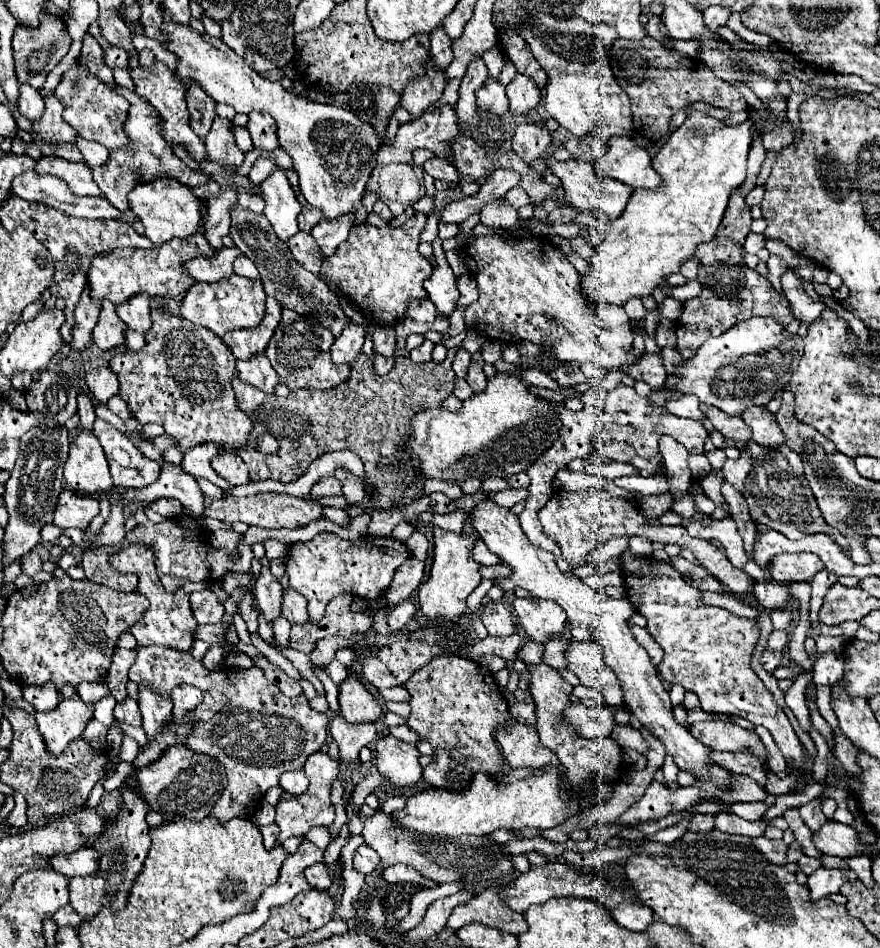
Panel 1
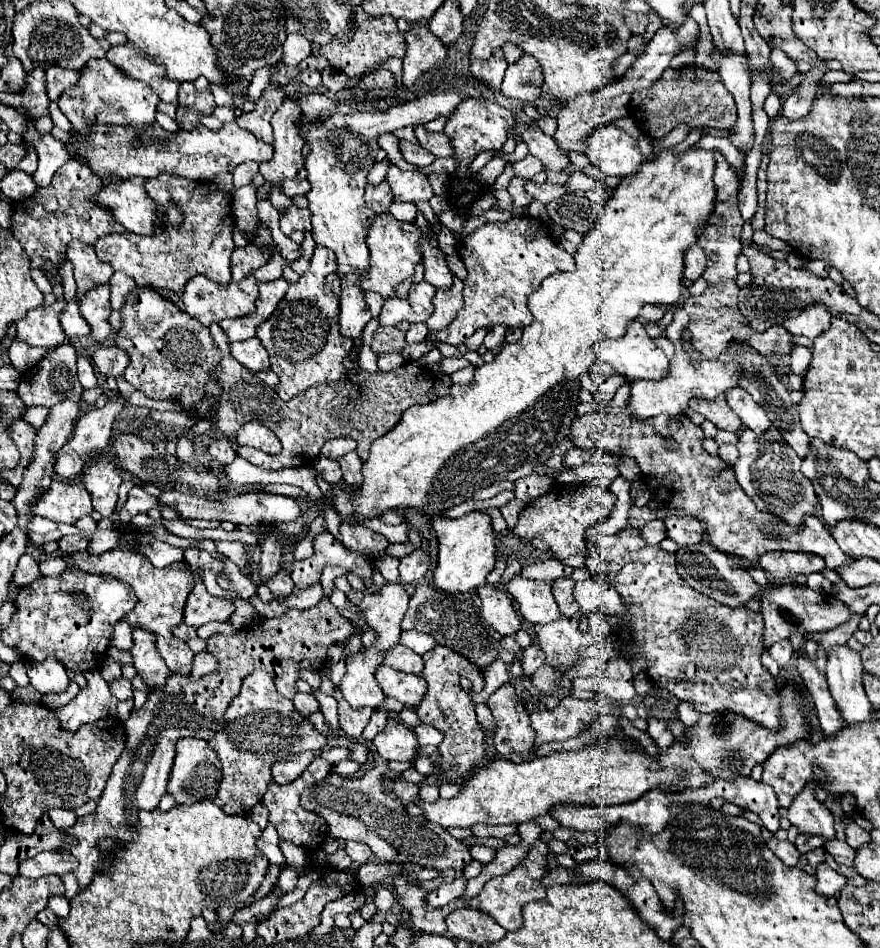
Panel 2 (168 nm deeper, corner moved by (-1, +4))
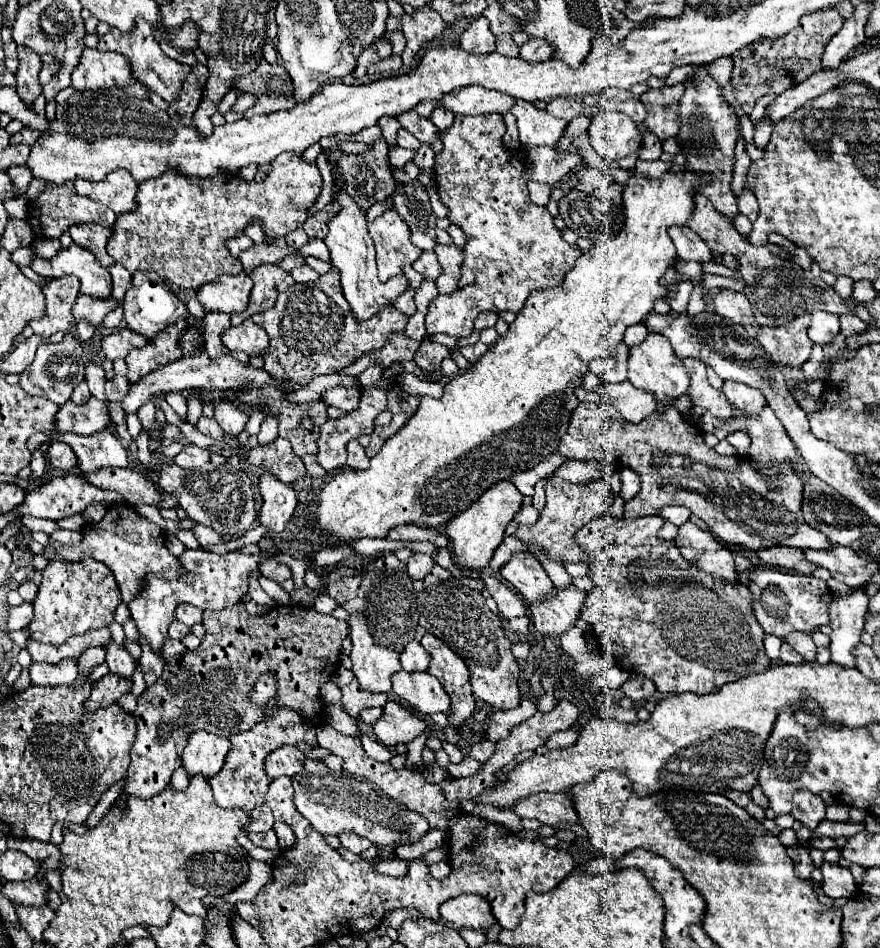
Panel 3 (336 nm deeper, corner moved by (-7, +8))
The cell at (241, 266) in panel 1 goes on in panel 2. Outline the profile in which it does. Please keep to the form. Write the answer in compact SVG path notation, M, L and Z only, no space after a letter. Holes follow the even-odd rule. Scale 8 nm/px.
M274 259L274 261L268 261L266 265L254 269L252 275L254 275L258 281L272 281L272 279L278 279L278 277L280 277L282 267L284 267L284 261L282 261L282 259Z

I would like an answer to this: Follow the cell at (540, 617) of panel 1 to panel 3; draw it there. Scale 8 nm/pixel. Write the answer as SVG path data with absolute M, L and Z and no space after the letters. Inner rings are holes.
M514 553L512 559L500 569L500 575L524 595L526 601L540 601L552 589L552 581L542 569L540 561L530 553Z

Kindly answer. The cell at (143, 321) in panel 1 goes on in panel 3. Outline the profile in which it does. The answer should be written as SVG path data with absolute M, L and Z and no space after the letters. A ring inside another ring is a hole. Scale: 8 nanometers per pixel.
M112 263L112 265L108 267L108 271L110 271L110 275L112 275L112 297L114 297L116 301L122 301L124 293L126 293L128 287L130 287L132 275L130 275L120 263Z

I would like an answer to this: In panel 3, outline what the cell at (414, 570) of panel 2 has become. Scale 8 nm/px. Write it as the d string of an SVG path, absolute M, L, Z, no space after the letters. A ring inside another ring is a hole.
M414 553L408 561L406 561L406 571L412 579L424 579L430 569L434 565L434 559L430 555L422 555L422 553Z

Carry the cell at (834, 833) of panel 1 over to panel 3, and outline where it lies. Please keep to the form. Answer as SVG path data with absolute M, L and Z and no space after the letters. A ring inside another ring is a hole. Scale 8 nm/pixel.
M800 789L796 791L794 795L794 809L792 809L792 815L808 829L816 829L818 823L824 819L826 815L826 805L824 801L810 793L808 789Z

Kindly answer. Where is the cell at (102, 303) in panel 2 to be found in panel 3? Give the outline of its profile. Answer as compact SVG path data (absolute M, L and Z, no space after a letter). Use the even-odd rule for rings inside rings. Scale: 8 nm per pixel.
M72 243L70 247L62 247L52 259L34 257L30 265L38 275L54 279L62 275L80 277L80 293L92 297L110 297L110 273L100 265L100 261L88 249Z

